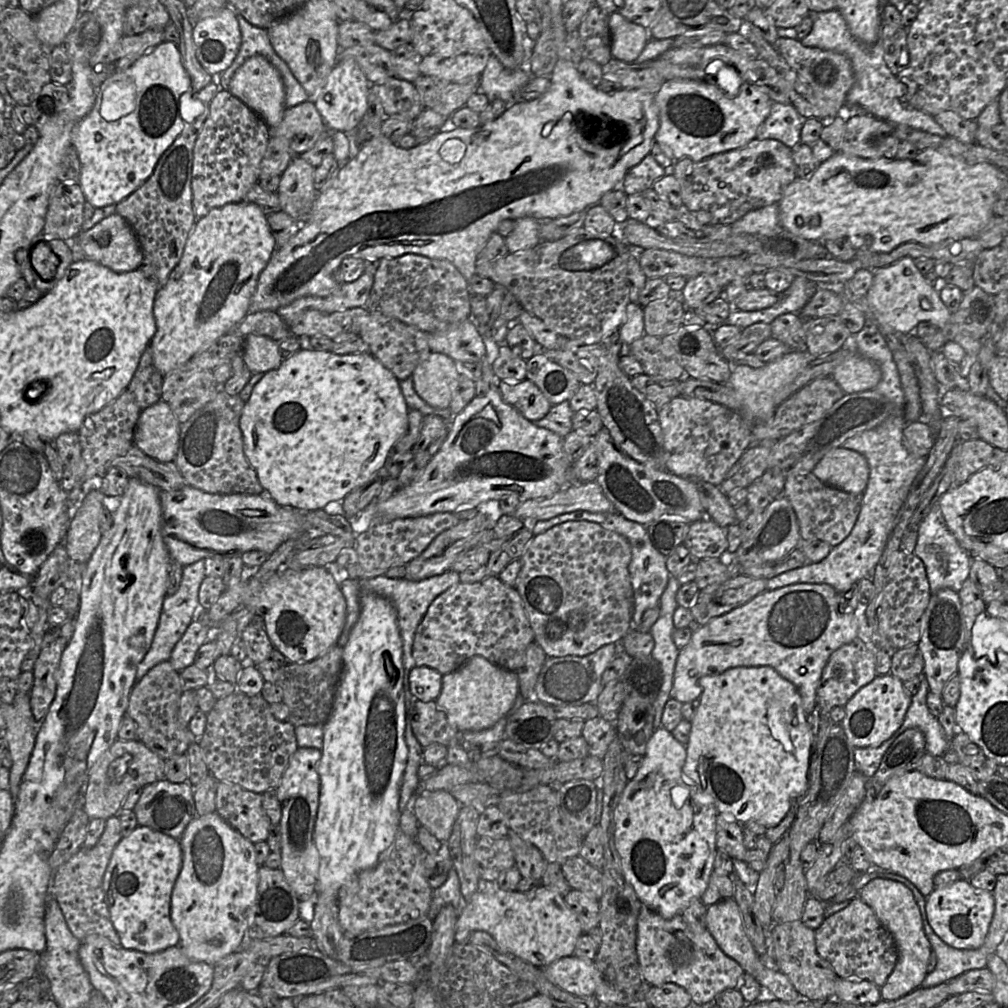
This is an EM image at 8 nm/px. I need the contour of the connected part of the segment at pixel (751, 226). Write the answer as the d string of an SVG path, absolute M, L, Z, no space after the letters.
M777 203L749 211L731 224L733 234L769 233L780 226Z

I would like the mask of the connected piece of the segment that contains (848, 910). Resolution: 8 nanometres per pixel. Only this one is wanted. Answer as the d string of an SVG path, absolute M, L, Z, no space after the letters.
M859 897L823 920L815 929L815 944L819 956L831 964L838 977L869 980L879 987L886 982L898 960L894 937Z

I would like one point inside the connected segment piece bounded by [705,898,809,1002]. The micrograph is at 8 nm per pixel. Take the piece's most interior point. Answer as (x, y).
(724, 921)

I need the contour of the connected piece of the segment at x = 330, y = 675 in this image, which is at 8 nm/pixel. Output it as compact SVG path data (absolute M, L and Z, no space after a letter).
M332 646L326 653L306 663L288 663L280 667L276 682L283 691L283 703L289 709L288 721L294 725L324 725L329 718L343 671L343 647Z

